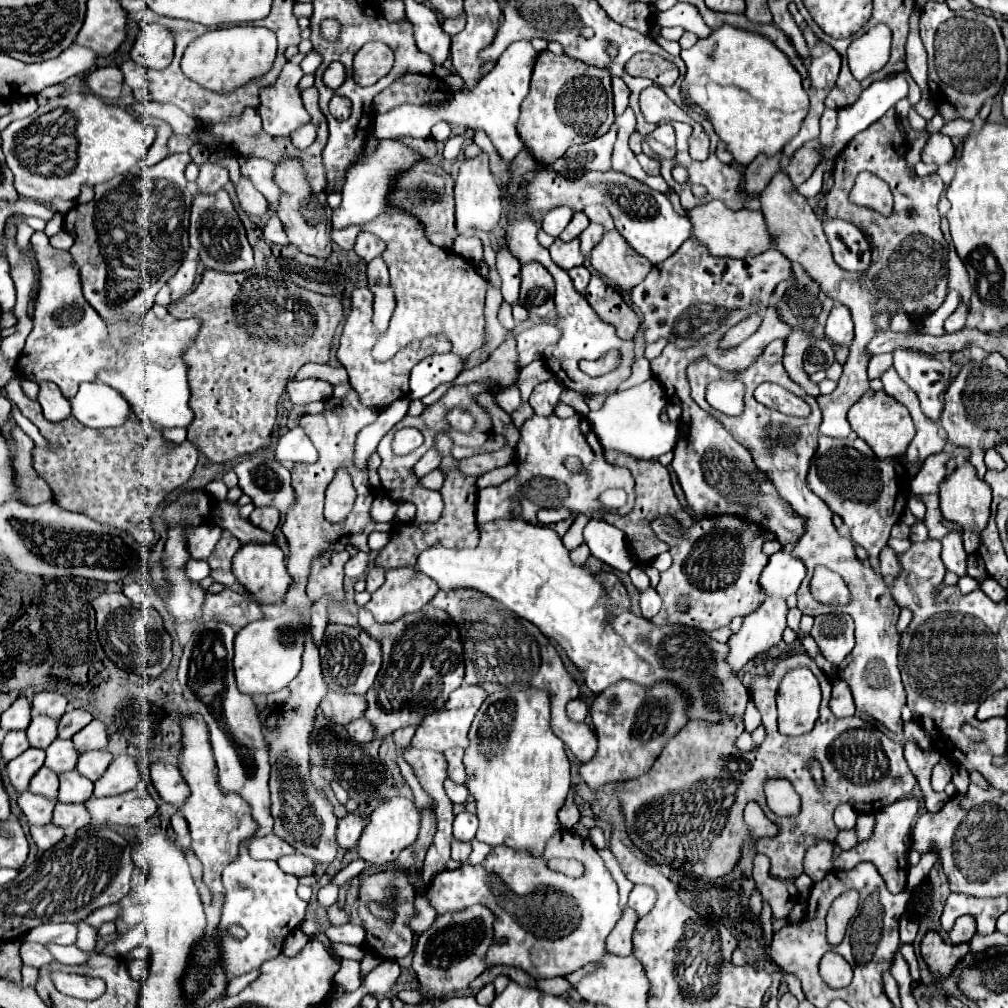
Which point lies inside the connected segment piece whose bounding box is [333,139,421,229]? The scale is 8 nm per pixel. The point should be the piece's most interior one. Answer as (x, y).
(364, 192)

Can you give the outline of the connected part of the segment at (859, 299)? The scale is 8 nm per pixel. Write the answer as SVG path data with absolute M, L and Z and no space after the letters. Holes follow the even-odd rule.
M889 109L879 121L875 121L869 129L855 135L851 143L839 153L835 159L835 185L827 193L827 215L839 217L845 221L851 221L855 225L861 225L863 231L873 241L873 257L869 273L861 279L859 275L841 269L831 255L831 247L827 243L827 237L823 235L823 223L819 217L811 211L807 199L799 195L793 181L785 171L777 171L773 179L767 183L763 195L759 195L761 211L767 219L767 225L771 233L775 235L775 245L793 261L799 263L819 285L821 291L835 301L843 303L851 309L853 323L855 323L855 339L849 347L849 359L843 365L843 375L839 379L839 385L829 395L819 395L819 407L823 411L823 423L821 433L827 437L847 437L851 427L847 421L847 411L851 405L869 389L867 379L867 361L871 355L865 353L865 345L869 339L877 333L873 313L881 307L887 307L891 313L895 309L905 309L909 315L919 317L923 311L935 311L945 295L947 295L947 261L949 261L949 245L943 237L943 231L939 229L939 195L943 191L943 181L939 175L927 175L917 177L915 181L909 179L909 165L905 161L907 153L907 141L905 135L897 129L897 115L895 109ZM861 171L869 171L877 177L881 177L893 193L895 207L891 215L879 215L871 213L871 209L855 207L849 201L851 187Z

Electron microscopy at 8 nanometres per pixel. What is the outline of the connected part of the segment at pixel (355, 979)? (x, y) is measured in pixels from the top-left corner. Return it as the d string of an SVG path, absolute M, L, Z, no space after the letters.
M343 959L339 971L335 973L335 981L341 983L347 991L355 991L361 985L361 967L359 967L359 961Z

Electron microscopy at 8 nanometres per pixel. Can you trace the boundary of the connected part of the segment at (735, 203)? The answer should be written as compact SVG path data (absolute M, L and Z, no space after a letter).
M711 137L711 153L707 161L693 161L685 165L689 171L689 183L697 183L707 187L709 199L721 199L729 209L743 209L743 175L735 165L725 165L717 159L715 147L719 137Z

